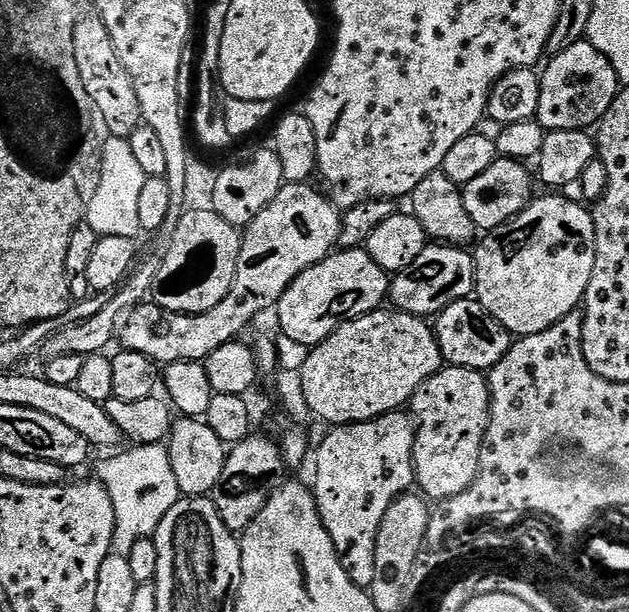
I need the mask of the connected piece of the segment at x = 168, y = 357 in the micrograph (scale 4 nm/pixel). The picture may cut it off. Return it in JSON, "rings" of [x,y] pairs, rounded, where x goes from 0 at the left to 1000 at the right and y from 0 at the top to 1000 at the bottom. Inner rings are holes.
{"rings":[[[491,299],[448,302],[444,319],[437,319],[437,325],[431,325],[431,332],[424,338],[418,338],[418,345],[412,345],[412,351],[405,351],[405,358],[397,368],[388,369],[383,408],[374,436],[374,456],[367,462],[367,475],[361,475],[356,489],[342,502],[335,502],[335,508],[280,511],[254,505],[251,498],[242,495],[221,498],[205,510],[189,533],[189,557],[194,557],[191,562],[200,570],[234,580],[248,590],[251,598],[261,600],[286,590],[323,593],[337,577],[348,574],[348,567],[378,556],[385,549],[383,542],[413,511],[421,511],[426,505],[429,510],[439,500],[450,475],[456,475],[456,469],[463,469],[463,462],[471,453],[482,449],[482,443],[488,443],[488,436],[501,436],[501,430],[507,430],[537,405],[536,392],[542,376],[544,343],[537,342],[509,307],[506,307],[507,310],[496,309],[494,304],[496,301]]]}

